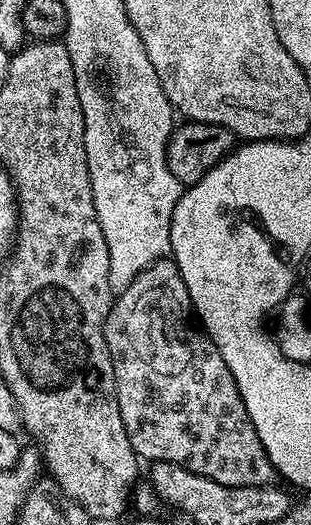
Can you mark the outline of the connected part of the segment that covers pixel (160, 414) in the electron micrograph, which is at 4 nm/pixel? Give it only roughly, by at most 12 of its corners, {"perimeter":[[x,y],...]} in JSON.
{"perimeter":[[169,257],[111,301],[106,347],[147,463],[276,471]]}

